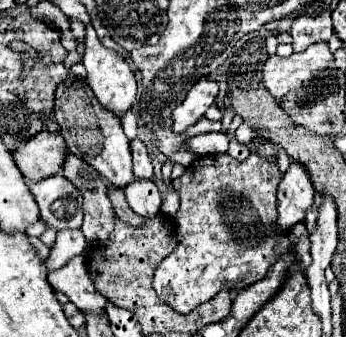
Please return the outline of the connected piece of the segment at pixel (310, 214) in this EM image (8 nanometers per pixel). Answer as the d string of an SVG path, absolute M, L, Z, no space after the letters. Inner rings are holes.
M315 193L315 201L313 201L313 205L311 205L311 209L307 211L307 219L305 219L305 225L307 225L307 229L309 231L313 231L315 229L315 221L317 221L317 209L319 209L319 205L321 205L321 193Z

